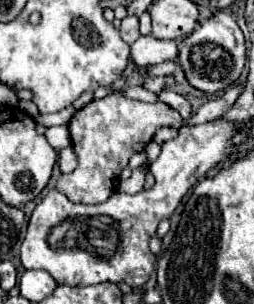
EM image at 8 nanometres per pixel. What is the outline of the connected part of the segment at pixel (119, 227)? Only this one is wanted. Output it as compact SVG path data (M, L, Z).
M216 119L204 125L196 125L196 127L184 123L180 127L178 137L162 145L160 157L150 167L156 179L154 187L140 191L136 195L112 193L104 203L80 205L80 203L72 203L58 189L50 189L46 197L36 205L30 217L30 223L28 223L26 239L22 241L20 259L22 259L24 269L44 269L52 275L52 279L58 285L70 285L70 287L96 285L104 281L126 283L130 287L142 287L148 281L150 273L154 271L156 255L150 251L148 241L156 233L158 223L162 219L168 219L174 213L174 209L180 205L188 189L198 183L198 177L202 179L210 169L214 169L222 159L226 159L232 153L234 135L236 135L236 121L228 121L228 119Z

